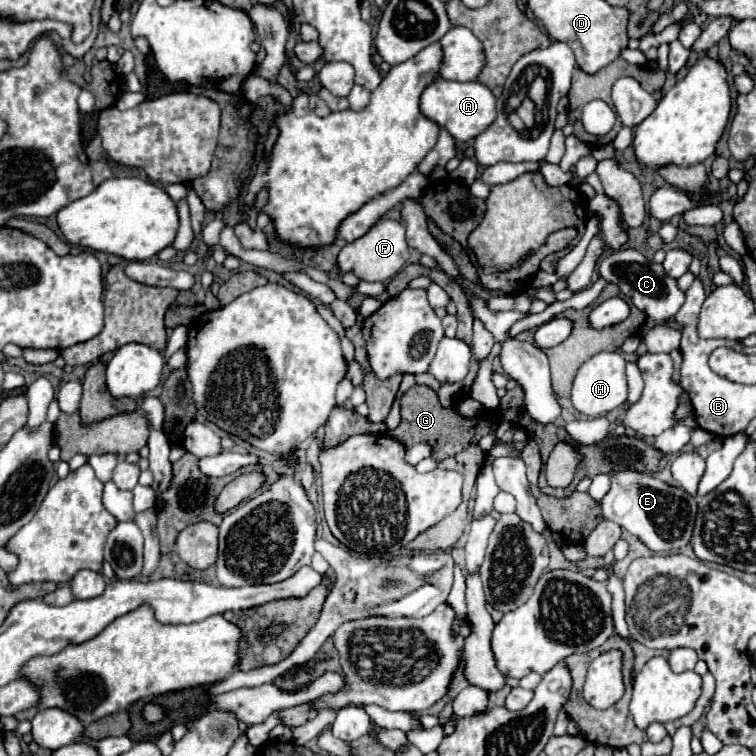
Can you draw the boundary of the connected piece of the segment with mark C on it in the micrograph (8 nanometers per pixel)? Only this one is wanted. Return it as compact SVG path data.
M619 249L603 253L599 259L599 275L607 283L615 283L623 291L623 295L635 303L635 307L647 313L649 319L671 319L685 301L685 295L677 287L677 281L671 279L659 263L649 261L637 249Z

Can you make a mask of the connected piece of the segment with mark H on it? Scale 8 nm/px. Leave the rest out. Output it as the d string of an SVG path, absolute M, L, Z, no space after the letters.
M611 351L611 353L593 355L589 361L585 361L573 381L571 401L573 401L573 407L587 417L599 417L625 405L627 403L627 377L625 377L623 355L619 351Z

